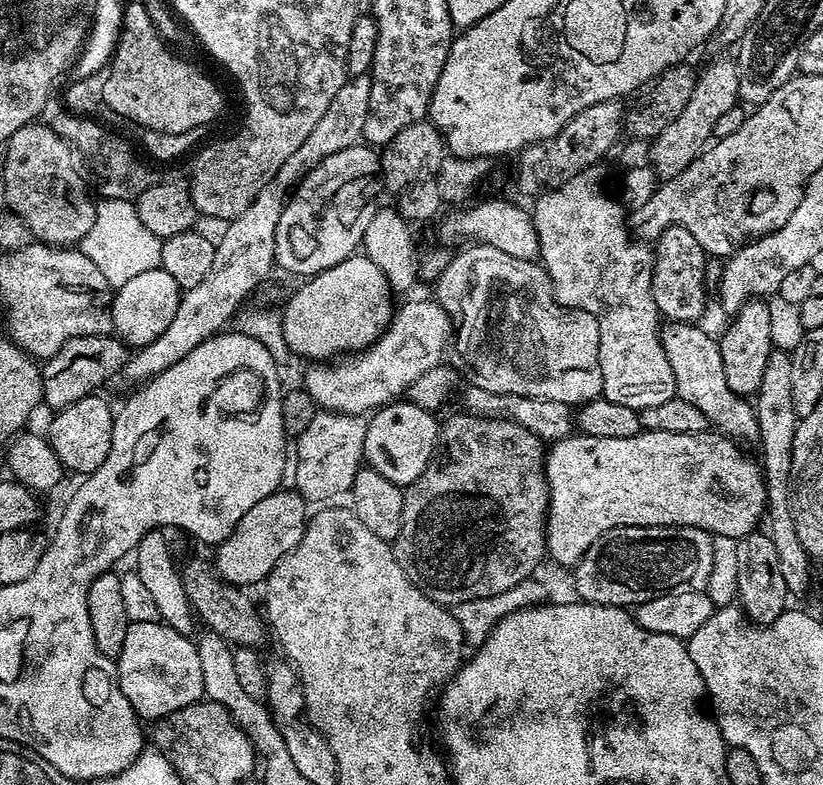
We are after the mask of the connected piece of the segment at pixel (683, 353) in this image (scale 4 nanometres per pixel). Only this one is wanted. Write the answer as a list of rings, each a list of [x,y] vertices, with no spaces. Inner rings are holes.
[[[675,322],[663,325],[662,339],[666,358],[670,358],[670,366],[674,370],[676,396],[698,406],[698,410],[706,414],[709,425],[717,433],[739,438],[741,441],[757,439],[760,436],[760,422],[756,417],[755,407],[745,397],[737,396],[734,390],[730,390],[730,382],[726,382],[726,370],[722,366],[719,339],[703,332],[696,324]]]

